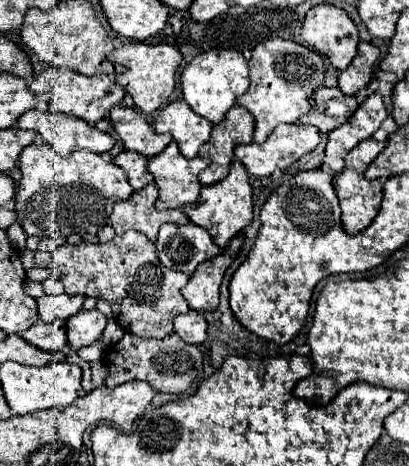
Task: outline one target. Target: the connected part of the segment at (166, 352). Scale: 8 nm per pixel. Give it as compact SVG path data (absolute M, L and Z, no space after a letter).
M125 333L123 339L111 345L103 357L103 363L109 369L107 387L117 387L127 381L147 381L151 387L163 393L183 393L191 387L193 379L203 365L203 355L195 345L189 345L171 333L163 339L141 339L133 333Z

